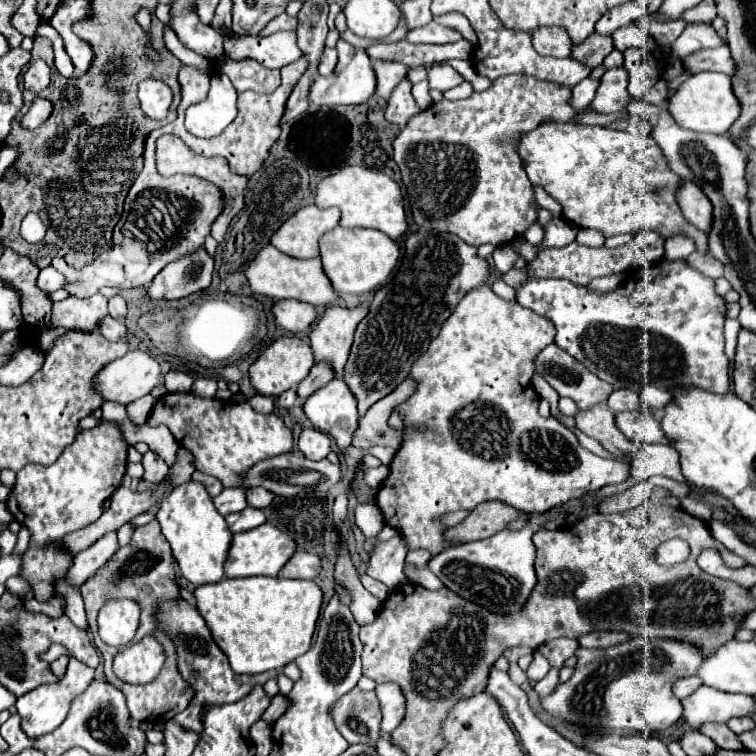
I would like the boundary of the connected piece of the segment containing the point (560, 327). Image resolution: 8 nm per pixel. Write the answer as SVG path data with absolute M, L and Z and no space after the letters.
M662 259L654 265L648 265L648 267L642 267L634 273L630 273L630 279L624 281L624 285L620 285L618 289L614 291L608 291L608 293L596 293L596 291L590 291L588 287L584 285L574 285L572 281L568 279L542 279L542 277L528 277L526 281L522 281L520 287L516 287L516 301L520 305L526 305L530 309L534 309L536 313L540 313L542 317L550 317L550 321L556 325L556 345L560 345L564 351L568 351L574 359L578 359L590 373L598 375L602 381L610 383L614 389L622 389L622 387L628 387L628 389L634 389L638 391L640 387L644 385L654 385L658 389L672 389L672 387L680 387L680 385L694 385L694 387L702 387L702 389L708 389L708 391L722 391L726 393L728 391L728 383L730 383L730 377L728 377L728 357L724 355L724 335L722 335L722 327L724 327L724 319L726 319L726 301L714 291L714 279L710 277L704 277L700 271L692 269L684 259L678 259L678 261L668 261L668 259Z

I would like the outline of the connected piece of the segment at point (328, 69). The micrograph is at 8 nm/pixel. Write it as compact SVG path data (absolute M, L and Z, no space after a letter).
M326 47L326 51L324 51L324 57L320 59L320 65L318 65L318 71L320 71L320 75L332 75L332 71L334 71L334 67L336 67L336 61L338 61L338 57L336 57L336 49L328 49Z

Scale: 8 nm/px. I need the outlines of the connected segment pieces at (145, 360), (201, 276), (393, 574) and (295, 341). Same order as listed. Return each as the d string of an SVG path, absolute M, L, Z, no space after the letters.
M138 349L108 363L96 379L96 391L102 393L104 399L122 405L136 401L162 385L160 363L150 353Z
M204 249L166 265L152 281L148 295L152 299L182 299L196 291L202 291L212 281L214 261Z
M400 535L392 537L386 543L378 543L374 553L368 561L368 575L386 583L390 589L396 589L398 585L404 585L408 579L404 577L402 569L402 555L406 555L406 547L400 539Z
M282 337L278 341L274 341L250 367L250 383L252 387L262 393L262 395L270 395L270 397L278 397L280 393L296 387L304 377L308 377L310 369L314 365L314 353L310 349L310 345L306 341L302 341L300 337Z

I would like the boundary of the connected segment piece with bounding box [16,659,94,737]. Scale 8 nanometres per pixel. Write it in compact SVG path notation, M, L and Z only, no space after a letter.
M70 659L68 671L66 671L66 675L60 681L48 683L48 685L40 685L40 687L32 689L30 693L22 695L16 701L18 715L22 717L22 729L30 737L40 737L40 735L50 733L52 729L56 729L64 721L64 717L68 715L72 697L76 697L76 693L80 693L80 689L84 689L84 685L88 685L88 681L92 681L92 675L94 675L94 669L90 669L88 665L84 665L84 663L76 661L76 659Z

